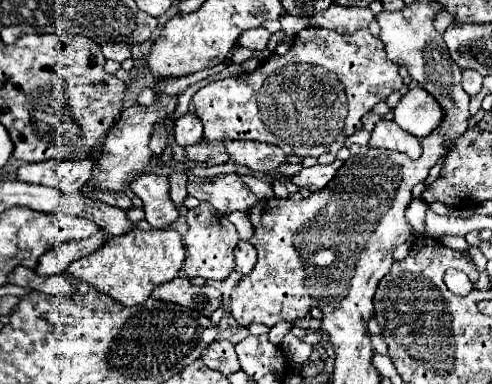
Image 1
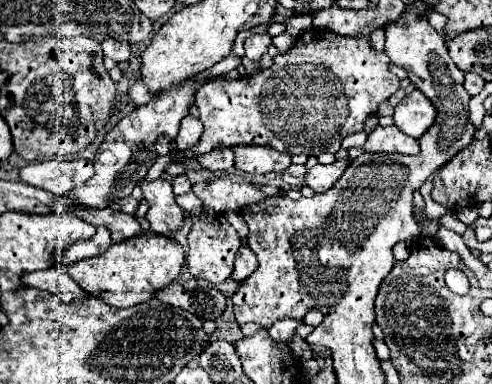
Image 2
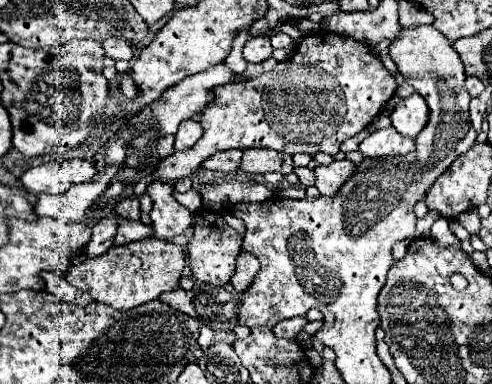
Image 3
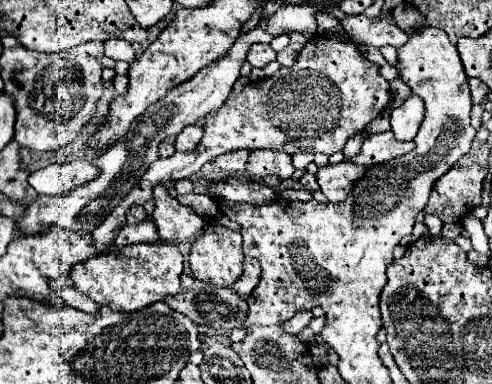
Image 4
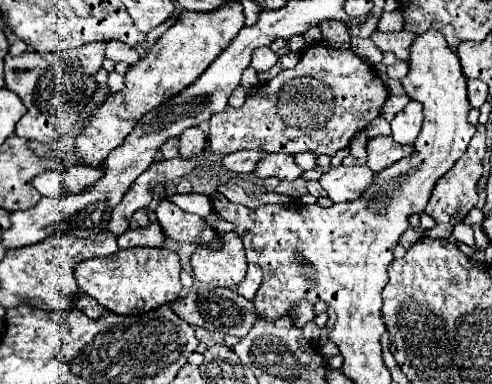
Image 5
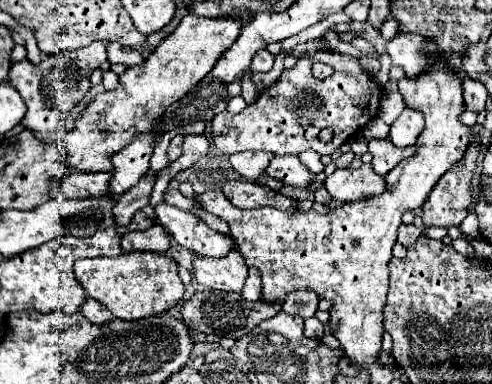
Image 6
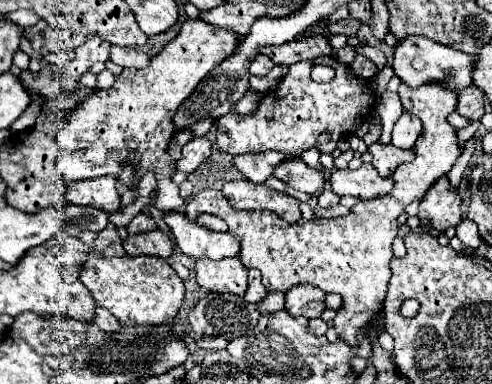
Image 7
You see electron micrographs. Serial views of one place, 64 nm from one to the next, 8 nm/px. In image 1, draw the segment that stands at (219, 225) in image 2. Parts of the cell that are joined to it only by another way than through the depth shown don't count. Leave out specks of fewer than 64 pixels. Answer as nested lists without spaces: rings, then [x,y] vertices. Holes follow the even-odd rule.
[[[198,204],[196,208],[186,210],[186,222],[188,232],[184,236],[186,244],[186,260],[184,260],[184,272],[190,278],[202,276],[208,280],[224,280],[234,270],[234,248],[238,242],[238,232],[234,224],[228,220],[226,214],[216,212],[212,204]]]

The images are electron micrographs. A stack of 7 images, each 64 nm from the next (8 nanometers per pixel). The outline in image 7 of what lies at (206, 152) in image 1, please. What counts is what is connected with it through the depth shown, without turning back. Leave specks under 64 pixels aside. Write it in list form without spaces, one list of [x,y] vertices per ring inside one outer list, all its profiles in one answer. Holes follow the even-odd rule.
[[[278,151],[260,152],[260,154],[244,154],[244,156],[234,156],[234,166],[236,170],[252,180],[252,182],[264,182],[268,176],[272,176],[272,170],[276,164],[286,160],[286,156]]]

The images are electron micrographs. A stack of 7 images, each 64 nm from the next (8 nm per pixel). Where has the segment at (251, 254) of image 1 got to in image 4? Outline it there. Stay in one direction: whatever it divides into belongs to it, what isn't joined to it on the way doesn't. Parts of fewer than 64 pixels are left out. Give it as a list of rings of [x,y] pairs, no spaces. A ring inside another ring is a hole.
[[[250,256],[244,258],[244,272],[240,276],[240,280],[236,280],[234,284],[234,290],[240,294],[240,296],[248,296],[256,282],[260,280],[260,262],[258,260],[252,260]]]

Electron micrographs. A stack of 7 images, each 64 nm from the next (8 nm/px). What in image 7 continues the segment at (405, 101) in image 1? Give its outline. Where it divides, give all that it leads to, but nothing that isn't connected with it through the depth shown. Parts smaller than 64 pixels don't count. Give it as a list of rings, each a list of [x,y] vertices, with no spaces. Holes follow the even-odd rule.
[[[404,112],[398,122],[394,124],[394,130],[392,130],[392,144],[398,146],[398,148],[412,148],[416,138],[420,136],[422,132],[422,122],[420,118]]]

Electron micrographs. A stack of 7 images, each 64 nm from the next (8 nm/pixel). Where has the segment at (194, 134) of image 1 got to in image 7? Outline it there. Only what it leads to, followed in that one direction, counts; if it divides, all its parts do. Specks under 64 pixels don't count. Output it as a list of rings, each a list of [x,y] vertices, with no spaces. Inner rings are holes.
[[[192,138],[182,148],[182,158],[176,162],[176,172],[192,172],[212,154],[212,144],[208,138]]]

